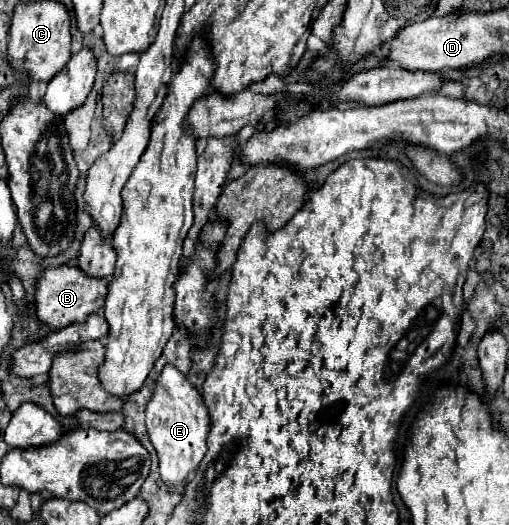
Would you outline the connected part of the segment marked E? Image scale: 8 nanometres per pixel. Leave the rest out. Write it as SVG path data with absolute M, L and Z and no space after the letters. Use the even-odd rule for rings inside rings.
M167 364L161 370L161 374L153 376L153 380L155 380L155 386L145 406L147 434L159 456L161 478L169 484L177 484L197 470L199 462L207 452L205 438L209 432L209 412L197 388L175 366Z

